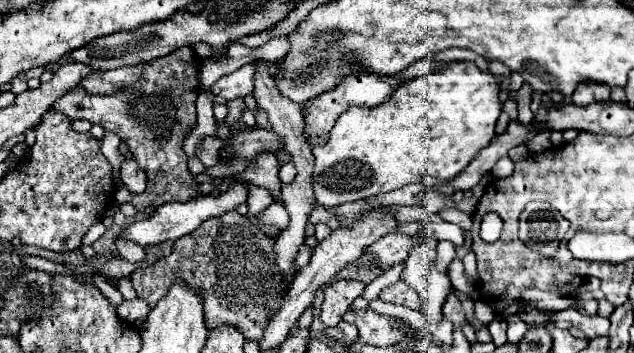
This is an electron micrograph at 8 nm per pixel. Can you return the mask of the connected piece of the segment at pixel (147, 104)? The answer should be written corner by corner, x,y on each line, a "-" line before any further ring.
180,47
174,53
152,61
152,67
144,71
144,83
140,83
140,87
110,97
92,95
86,93
82,87
76,87
76,91
68,91
68,95
52,105
56,111
68,115
70,119
88,119
92,123
100,123
104,129
114,131
124,143
128,143
130,153
148,175
148,187
142,195
132,195
124,187
118,189
118,205
132,203
136,211
142,213
152,203
186,203
202,195
196,179
186,167
188,155
182,149
186,135
196,127
194,101
200,93
198,69
200,59
194,49

